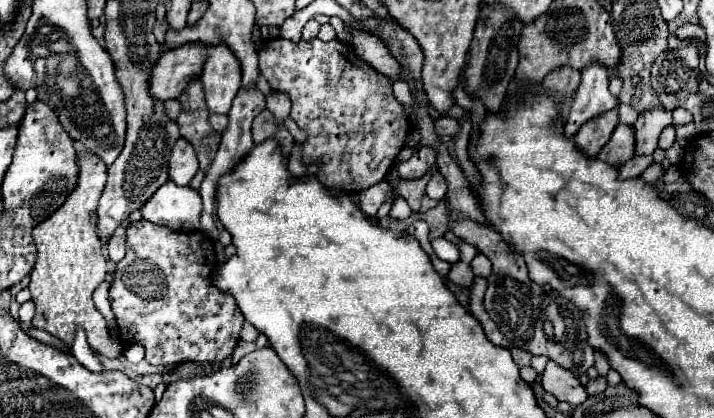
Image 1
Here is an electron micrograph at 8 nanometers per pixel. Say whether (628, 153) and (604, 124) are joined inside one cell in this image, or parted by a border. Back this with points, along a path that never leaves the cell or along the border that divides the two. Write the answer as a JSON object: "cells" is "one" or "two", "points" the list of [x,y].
{"cells":"two","points":[[596,158],[601,149],[609,142],[611,135],[615,132],[620,122]]}

